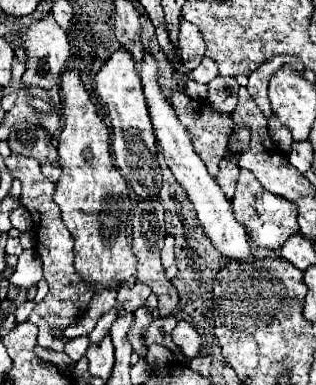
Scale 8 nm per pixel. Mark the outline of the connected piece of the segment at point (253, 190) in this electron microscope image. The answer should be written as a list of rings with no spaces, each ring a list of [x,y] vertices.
[[[247,169],[239,171],[239,181],[237,181],[231,205],[233,205],[235,219],[247,229],[247,235],[251,237],[251,241],[263,249],[273,249],[273,251],[281,249],[283,243],[291,235],[299,233],[297,207],[291,201],[287,201],[285,197],[269,193],[265,187],[261,187],[261,183],[255,179],[255,175],[249,173]]]

